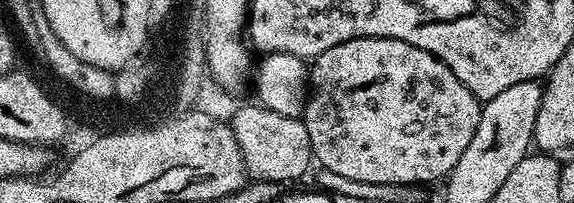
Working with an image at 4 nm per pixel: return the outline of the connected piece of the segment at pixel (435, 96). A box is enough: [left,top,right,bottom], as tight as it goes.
[301,37,480,185]

